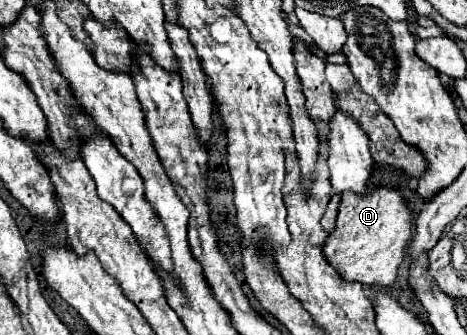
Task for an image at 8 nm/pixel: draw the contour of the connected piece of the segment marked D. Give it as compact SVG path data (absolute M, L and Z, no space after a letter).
M375 186L365 194L343 192L337 216L337 228L325 240L327 260L345 280L357 280L367 286L389 286L397 278L405 248L413 236L413 212L397 188Z

